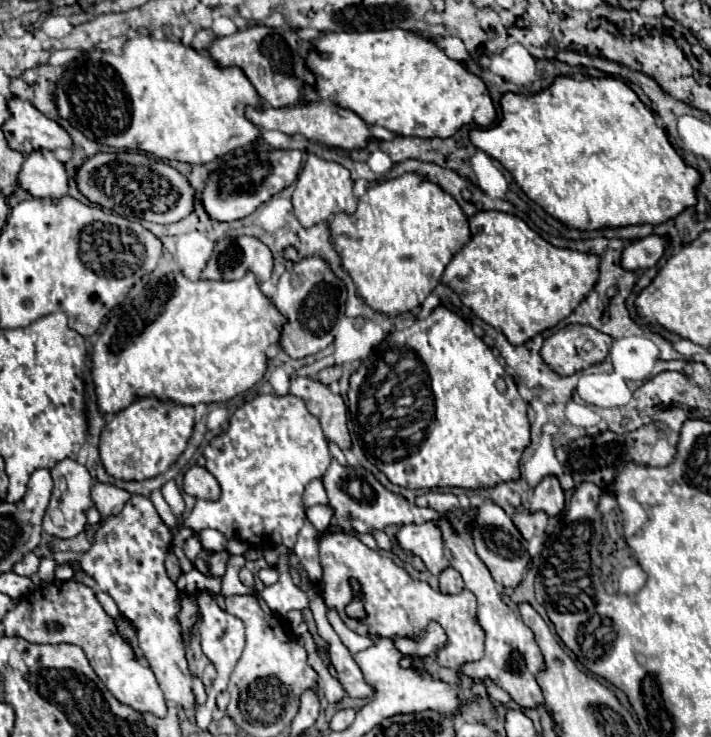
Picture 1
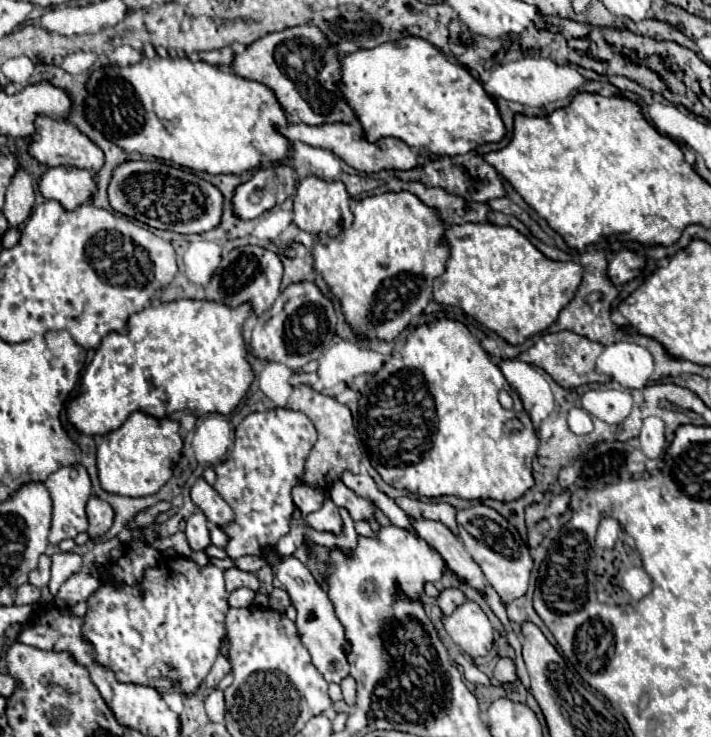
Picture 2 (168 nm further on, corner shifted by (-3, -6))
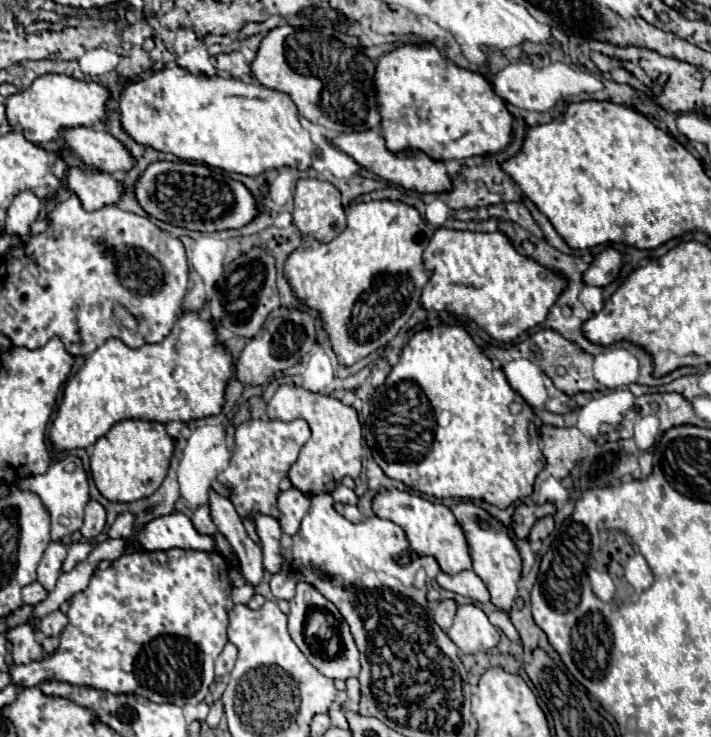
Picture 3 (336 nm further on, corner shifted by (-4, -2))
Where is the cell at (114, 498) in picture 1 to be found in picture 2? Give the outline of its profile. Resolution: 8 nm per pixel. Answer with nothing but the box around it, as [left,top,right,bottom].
[85,496,113,538]

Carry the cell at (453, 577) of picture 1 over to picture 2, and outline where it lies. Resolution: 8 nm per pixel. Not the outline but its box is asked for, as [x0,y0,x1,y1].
[437,588,465,616]

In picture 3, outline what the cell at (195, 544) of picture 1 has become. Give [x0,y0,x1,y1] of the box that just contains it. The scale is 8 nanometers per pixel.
[192,504,216,536]

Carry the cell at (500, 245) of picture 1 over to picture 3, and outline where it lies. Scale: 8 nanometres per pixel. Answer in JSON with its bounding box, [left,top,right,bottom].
[422,228,568,342]

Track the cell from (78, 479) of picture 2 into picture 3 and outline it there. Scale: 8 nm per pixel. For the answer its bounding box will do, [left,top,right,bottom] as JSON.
[18,456,90,542]

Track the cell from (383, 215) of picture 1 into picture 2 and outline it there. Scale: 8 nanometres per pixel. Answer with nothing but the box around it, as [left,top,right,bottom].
[313,192,447,342]

